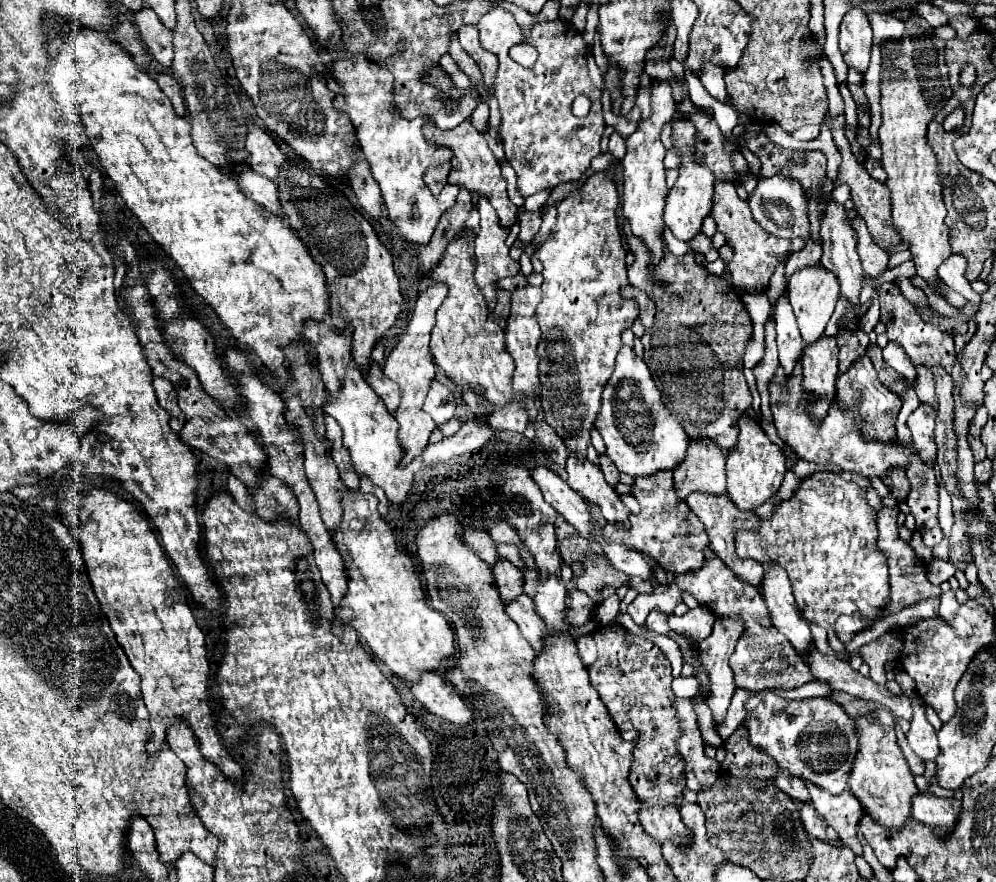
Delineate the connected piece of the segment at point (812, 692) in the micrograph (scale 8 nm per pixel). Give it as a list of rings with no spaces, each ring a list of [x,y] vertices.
[[[811,681],[811,683],[807,683],[805,687],[799,687],[799,689],[795,689],[795,691],[771,691],[771,693],[775,693],[775,695],[779,695],[779,697],[827,697],[829,693],[833,693],[833,687],[831,685],[827,685],[825,681]]]

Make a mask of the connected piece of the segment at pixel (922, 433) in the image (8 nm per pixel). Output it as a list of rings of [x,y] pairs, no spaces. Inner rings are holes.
[[[920,403],[919,407],[909,416],[909,429],[913,433],[911,447],[919,451],[919,455],[929,467],[933,467],[935,453],[937,453],[937,447],[933,441],[933,427],[935,427],[935,409],[930,405]]]

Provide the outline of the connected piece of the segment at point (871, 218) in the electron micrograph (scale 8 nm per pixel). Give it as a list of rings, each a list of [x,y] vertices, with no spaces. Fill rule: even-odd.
[[[843,115],[833,121],[833,139],[835,139],[835,145],[839,147],[839,151],[841,151],[841,155],[843,155],[841,171],[839,171],[839,177],[837,177],[835,183],[847,183],[847,185],[851,187],[851,199],[853,199],[855,211],[865,219],[865,223],[867,223],[867,227],[869,227],[869,233],[873,235],[873,241],[875,241],[879,247],[887,249],[887,247],[899,245],[899,243],[901,243],[901,237],[899,237],[899,233],[895,231],[893,219],[891,219],[890,191],[885,185],[881,185],[879,181],[875,181],[875,179],[867,173],[867,169],[853,157],[851,147],[849,147],[849,141],[847,141],[847,137],[845,137],[845,133],[843,133]]]

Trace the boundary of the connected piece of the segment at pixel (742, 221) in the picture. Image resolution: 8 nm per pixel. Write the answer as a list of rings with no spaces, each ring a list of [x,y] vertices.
[[[715,183],[715,193],[713,193],[713,213],[711,217],[717,221],[717,231],[721,231],[727,237],[727,245],[735,251],[733,261],[729,263],[733,281],[743,283],[745,289],[753,295],[761,295],[769,287],[769,279],[777,265],[785,265],[787,259],[793,255],[791,241],[789,239],[779,239],[775,235],[769,235],[767,231],[757,225],[757,221],[751,217],[751,211],[747,209],[747,203],[737,195],[735,185],[719,185]]]

